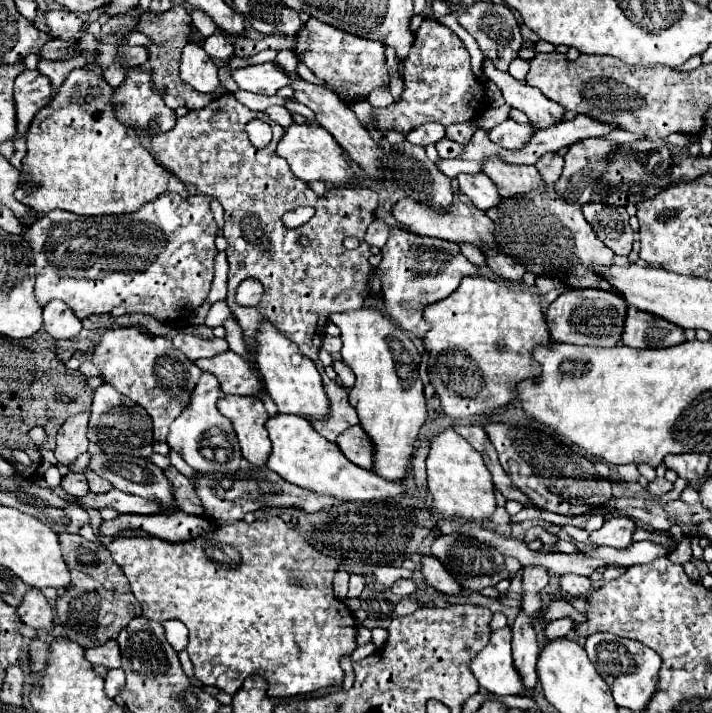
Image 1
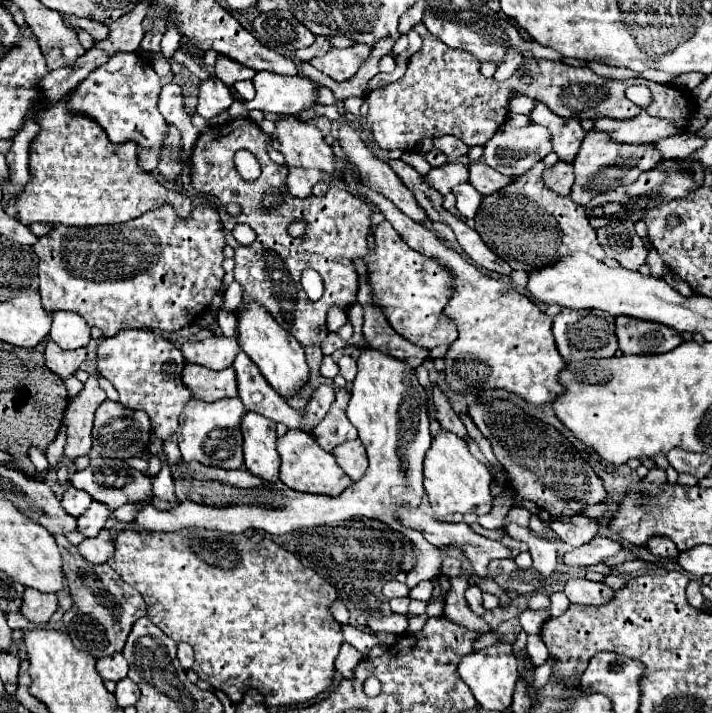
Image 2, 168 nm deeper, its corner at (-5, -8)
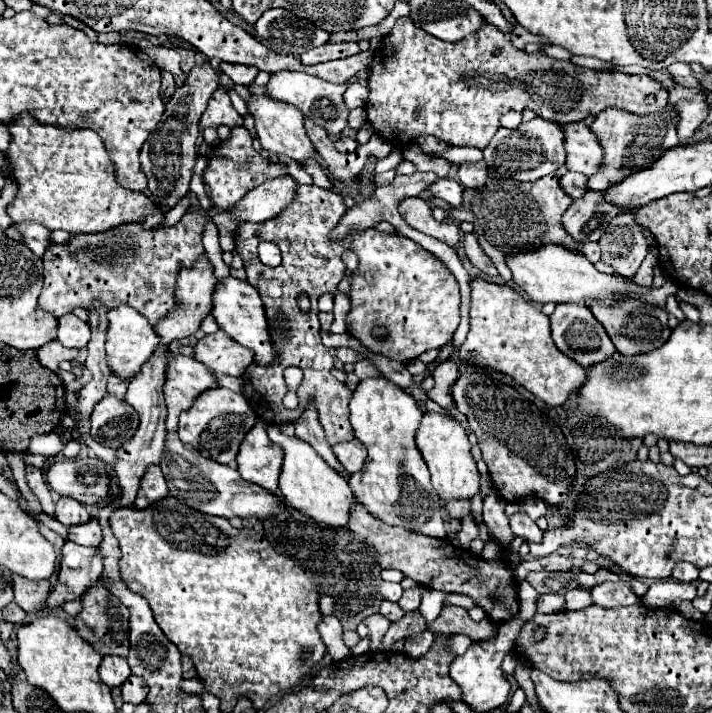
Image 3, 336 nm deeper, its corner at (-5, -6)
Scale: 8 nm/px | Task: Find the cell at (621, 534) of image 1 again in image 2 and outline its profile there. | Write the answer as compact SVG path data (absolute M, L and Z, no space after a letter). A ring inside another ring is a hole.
M595 537L593 541L565 553L563 561L573 567L577 567L577 565L589 567L589 565L597 565L597 563L607 561L609 557L617 555L621 549L623 549L623 545L619 541L613 541L609 537Z

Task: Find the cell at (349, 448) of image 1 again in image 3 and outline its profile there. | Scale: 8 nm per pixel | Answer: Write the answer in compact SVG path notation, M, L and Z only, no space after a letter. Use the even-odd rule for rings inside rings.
M357 439L345 441L345 443L337 443L337 445L333 445L333 451L335 451L337 459L341 461L341 465L343 465L349 473L361 471L363 463L365 463L365 459L367 459L365 445L361 445Z

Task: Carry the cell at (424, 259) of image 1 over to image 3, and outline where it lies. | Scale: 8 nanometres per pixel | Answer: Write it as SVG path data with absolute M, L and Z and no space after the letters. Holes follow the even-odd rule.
M367 229L359 235L353 235L353 247L355 255L359 257L359 267L351 275L351 291L349 301L351 309L347 313L347 329L349 333L363 343L369 351L377 355L385 355L393 361L399 363L409 363L421 353L433 349L433 347L443 347L449 343L453 337L457 325L459 325L459 285L449 273L449 269L443 265L441 259L437 259L433 253L423 249L419 243L399 235L399 233L379 233L377 229ZM373 327L385 327L389 335L385 339L375 339L371 335Z

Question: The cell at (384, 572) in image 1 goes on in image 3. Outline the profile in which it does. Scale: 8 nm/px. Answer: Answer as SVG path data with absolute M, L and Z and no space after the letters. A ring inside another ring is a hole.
M381 583L379 589L381 589L381 597L383 597L385 601L397 603L397 601L401 599L401 595L403 595L403 589L401 589L399 583Z

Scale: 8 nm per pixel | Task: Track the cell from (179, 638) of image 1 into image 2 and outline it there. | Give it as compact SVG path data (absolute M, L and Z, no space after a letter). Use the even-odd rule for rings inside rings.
M177 643L177 657L181 661L181 667L183 669L191 669L193 665L193 647L189 647L187 643Z

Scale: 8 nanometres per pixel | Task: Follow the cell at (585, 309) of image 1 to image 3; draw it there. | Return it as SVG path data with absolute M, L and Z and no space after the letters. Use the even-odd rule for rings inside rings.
M561 303L555 307L551 315L551 335L557 349L561 349L567 357L571 357L583 367L597 365L615 353L615 347L601 323L591 315L587 307L581 307L581 303Z

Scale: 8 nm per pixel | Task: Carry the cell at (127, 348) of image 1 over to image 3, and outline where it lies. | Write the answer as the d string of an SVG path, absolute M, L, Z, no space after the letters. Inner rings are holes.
M129 305L111 309L107 313L107 319L109 319L109 329L107 329L107 345L105 347L107 347L109 369L113 373L117 373L121 379L131 379L135 373L139 373L141 365L155 353L155 349L159 347L159 337L155 333L155 329L149 325L149 321L145 317L141 317Z

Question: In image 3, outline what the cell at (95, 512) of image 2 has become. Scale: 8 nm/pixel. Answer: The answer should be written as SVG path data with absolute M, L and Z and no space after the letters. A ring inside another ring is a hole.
M91 519L89 523L83 523L83 525L73 525L69 529L69 535L67 535L69 541L77 543L77 545L87 545L87 547L99 547L101 545L101 539L103 539L103 533L101 533L101 527L95 519Z

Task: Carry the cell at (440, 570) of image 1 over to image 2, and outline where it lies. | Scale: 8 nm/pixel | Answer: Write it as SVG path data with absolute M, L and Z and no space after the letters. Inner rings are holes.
M464 558L462 572L459 577L449 579L449 591L445 593L445 609L443 615L449 617L451 621L457 621L465 627L471 627L475 631L491 631L491 627L477 615L471 613L467 601L465 601L465 591L469 587L469 577L474 573L471 563Z

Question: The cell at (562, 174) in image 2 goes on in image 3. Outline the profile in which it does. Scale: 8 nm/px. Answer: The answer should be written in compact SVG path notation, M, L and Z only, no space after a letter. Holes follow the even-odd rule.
M567 171L561 179L561 189L571 195L573 199L579 199L581 195L585 195L589 189L587 189L587 177L581 175L581 173L575 173L575 171Z

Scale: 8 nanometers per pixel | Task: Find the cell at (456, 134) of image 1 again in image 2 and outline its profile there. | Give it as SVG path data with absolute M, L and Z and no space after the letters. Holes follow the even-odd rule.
M449 135L437 137L435 139L435 147L439 151L443 151L449 157L449 161L457 161L463 155L467 155L467 151L469 151L469 145L465 145L459 137L449 137Z

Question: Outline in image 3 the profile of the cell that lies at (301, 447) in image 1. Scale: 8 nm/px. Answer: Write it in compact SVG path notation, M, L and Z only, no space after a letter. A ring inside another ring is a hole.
M269 425L267 435L285 451L279 489L289 501L289 505L323 527L331 527L331 529L347 527L349 511L353 504L353 493L351 493L348 480L339 473L331 471L331 467L321 461L321 457L313 451L313 447L309 447L309 443L297 437L285 437L277 425Z

